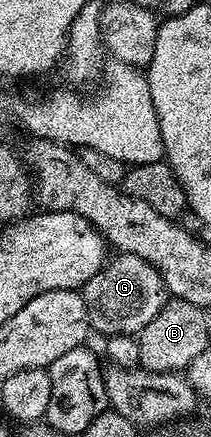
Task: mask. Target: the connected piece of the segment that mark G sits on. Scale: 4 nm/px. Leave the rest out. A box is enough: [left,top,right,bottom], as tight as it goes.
[80,252,167,338]

